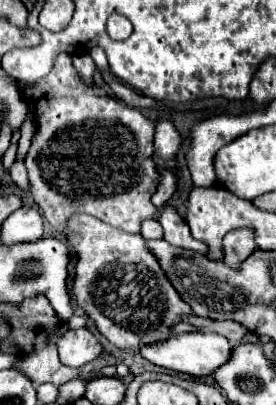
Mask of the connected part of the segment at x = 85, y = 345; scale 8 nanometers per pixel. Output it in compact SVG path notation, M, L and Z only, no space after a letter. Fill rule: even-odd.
M86 327L68 329L56 347L60 361L68 367L82 367L102 353L102 345Z

